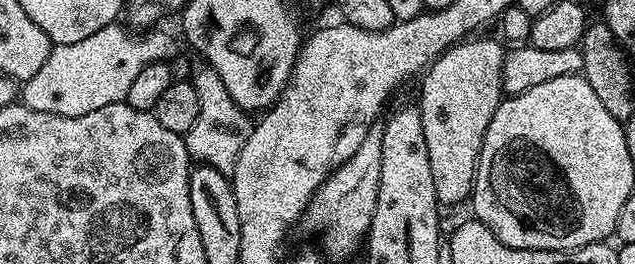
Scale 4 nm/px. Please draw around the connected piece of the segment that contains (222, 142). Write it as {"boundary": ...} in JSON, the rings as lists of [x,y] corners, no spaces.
{"boundary":[[[201,67],[197,74],[192,74],[191,80],[197,92],[199,115],[193,126],[183,134],[189,156],[194,162],[203,165],[222,171],[232,170],[239,151],[243,151],[243,143],[249,138],[250,114],[239,108],[235,99],[231,99],[227,87],[223,87],[223,79],[214,69]]]}

